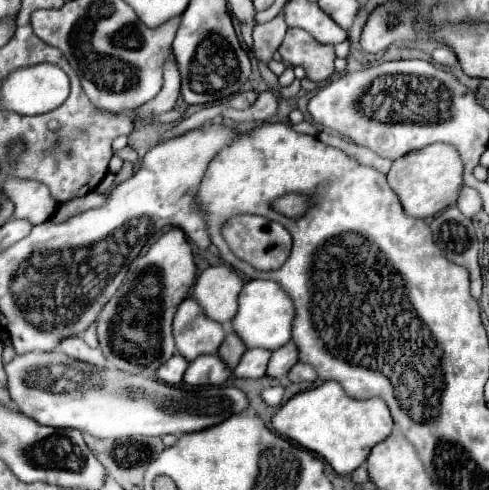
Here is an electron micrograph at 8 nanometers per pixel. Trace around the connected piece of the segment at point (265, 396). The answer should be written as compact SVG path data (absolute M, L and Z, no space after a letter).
M276 386L276 388L268 388L268 390L262 392L262 400L264 400L268 406L280 406L282 394L284 394L284 390L282 390L280 386Z

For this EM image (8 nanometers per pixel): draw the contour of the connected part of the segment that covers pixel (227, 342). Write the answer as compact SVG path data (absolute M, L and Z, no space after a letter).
M228 332L228 334L226 334L226 338L224 338L224 342L222 342L220 350L218 350L220 358L222 358L230 368L236 368L236 364L240 362L240 358L242 358L244 352L246 352L246 344L244 344L234 332Z

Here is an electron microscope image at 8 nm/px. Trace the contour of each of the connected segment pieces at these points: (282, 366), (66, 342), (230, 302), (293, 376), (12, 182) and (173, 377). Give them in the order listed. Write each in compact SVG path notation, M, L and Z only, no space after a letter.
M294 342L284 344L282 348L272 352L272 360L268 364L268 376L284 376L298 362L298 348Z
M68 336L68 338L60 340L58 348L60 348L64 354L68 354L68 356L72 356L72 358L76 358L76 360L82 360L82 362L88 362L88 364L94 364L94 366L98 366L98 368L106 368L106 366L108 366L108 362L104 360L102 352L100 352L98 348L96 348L96 350L90 348L80 336Z
M228 264L206 268L194 284L194 298L204 312L220 322L230 324L238 312L238 294L244 288L242 276Z
M298 362L298 364L288 372L288 378L290 378L292 382L304 382L304 380L316 382L316 380L318 380L318 374L316 374L316 370L314 370L310 364Z
M8 178L2 184L2 190L8 196L12 196L14 204L16 204L14 218L24 218L32 226L50 220L56 210L56 202L50 196L50 190L44 188L44 184L40 184L40 182Z
M176 354L176 356L172 356L172 360L168 360L168 364L164 364L156 372L156 378L160 382L166 382L166 384L180 384L188 366L190 366L190 362L184 360L184 356Z

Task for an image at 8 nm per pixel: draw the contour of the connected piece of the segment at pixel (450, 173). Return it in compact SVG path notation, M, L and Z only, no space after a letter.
M430 144L418 152L410 152L394 160L388 172L388 184L398 194L408 216L428 218L456 204L462 190L462 172L464 164L456 148L450 144Z

